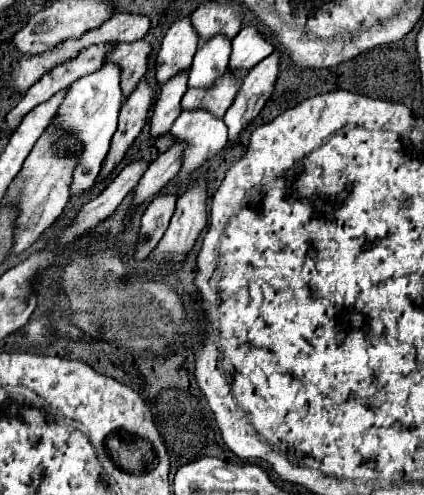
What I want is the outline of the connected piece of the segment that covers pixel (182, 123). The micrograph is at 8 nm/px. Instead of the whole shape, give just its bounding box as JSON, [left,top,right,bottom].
[168,110,228,186]

